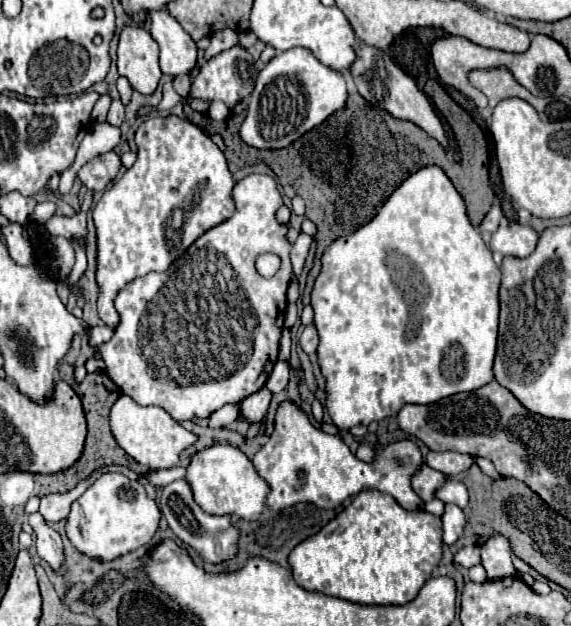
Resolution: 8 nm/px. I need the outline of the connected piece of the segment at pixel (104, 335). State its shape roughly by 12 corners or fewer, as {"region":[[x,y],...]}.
{"region":[[106,325],[89,328],[89,343],[100,356],[102,343],[109,341],[114,330]]}

